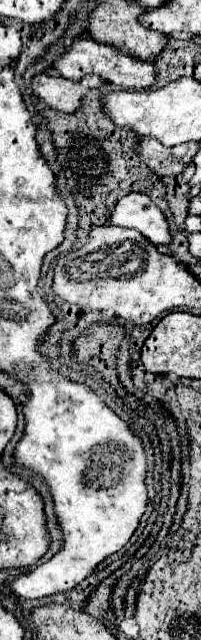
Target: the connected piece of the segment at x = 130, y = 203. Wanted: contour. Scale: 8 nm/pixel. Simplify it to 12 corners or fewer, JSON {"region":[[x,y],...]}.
{"region":[[129,193],[107,217],[137,229],[155,245],[171,243],[161,209],[143,193]]}

